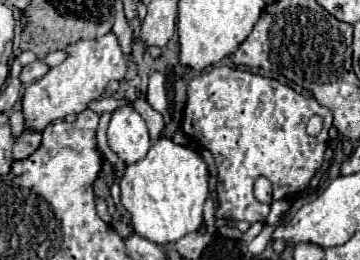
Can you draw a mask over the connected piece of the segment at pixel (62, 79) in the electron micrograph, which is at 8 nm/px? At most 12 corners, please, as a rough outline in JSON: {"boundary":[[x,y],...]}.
{"boundary":[[111,31],[81,39],[23,95],[25,125],[81,113],[127,57]]}

